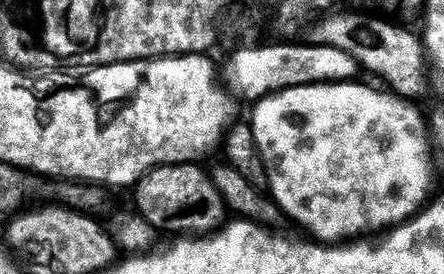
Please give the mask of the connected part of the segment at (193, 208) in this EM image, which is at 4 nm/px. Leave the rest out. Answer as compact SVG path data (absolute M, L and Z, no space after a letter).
M173 163L170 167L154 167L136 184L136 210L158 232L181 231L177 233L213 233L226 222L227 208L219 189L215 189L210 172L200 171L193 163Z

